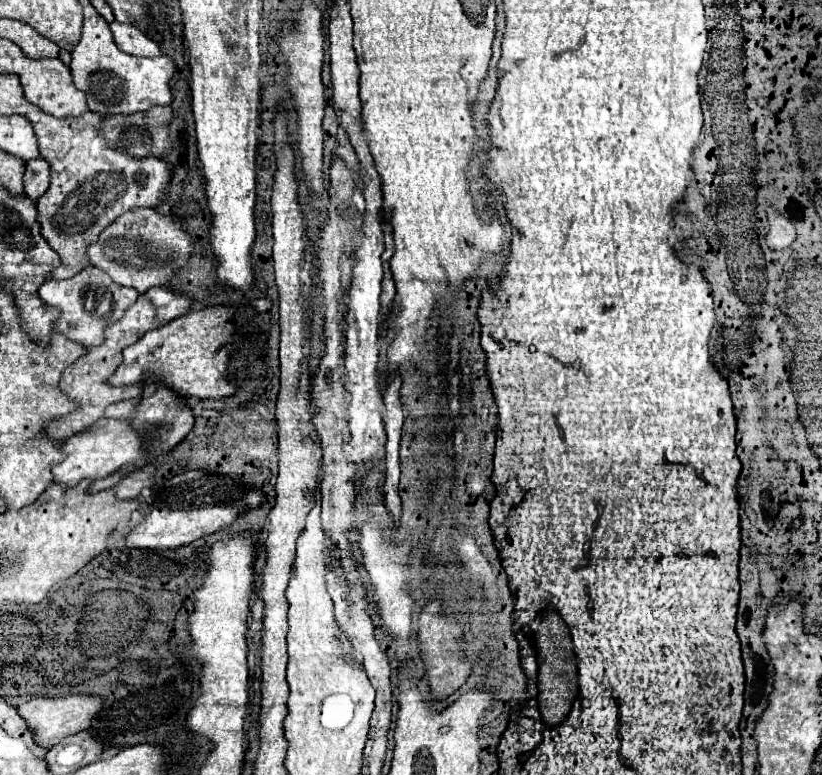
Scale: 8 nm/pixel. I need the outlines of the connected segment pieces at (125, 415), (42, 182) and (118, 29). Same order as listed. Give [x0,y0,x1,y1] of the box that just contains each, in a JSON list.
[[105,399,141,419],[23,159,49,201],[111,21,161,57]]

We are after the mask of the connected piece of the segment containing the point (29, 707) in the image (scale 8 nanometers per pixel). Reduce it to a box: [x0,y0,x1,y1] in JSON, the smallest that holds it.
[19,693,105,747]

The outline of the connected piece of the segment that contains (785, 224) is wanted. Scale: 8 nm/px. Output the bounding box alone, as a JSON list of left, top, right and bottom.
[767,207,795,249]

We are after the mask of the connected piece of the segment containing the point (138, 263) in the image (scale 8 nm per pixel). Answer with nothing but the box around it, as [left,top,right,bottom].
[89,209,193,293]

